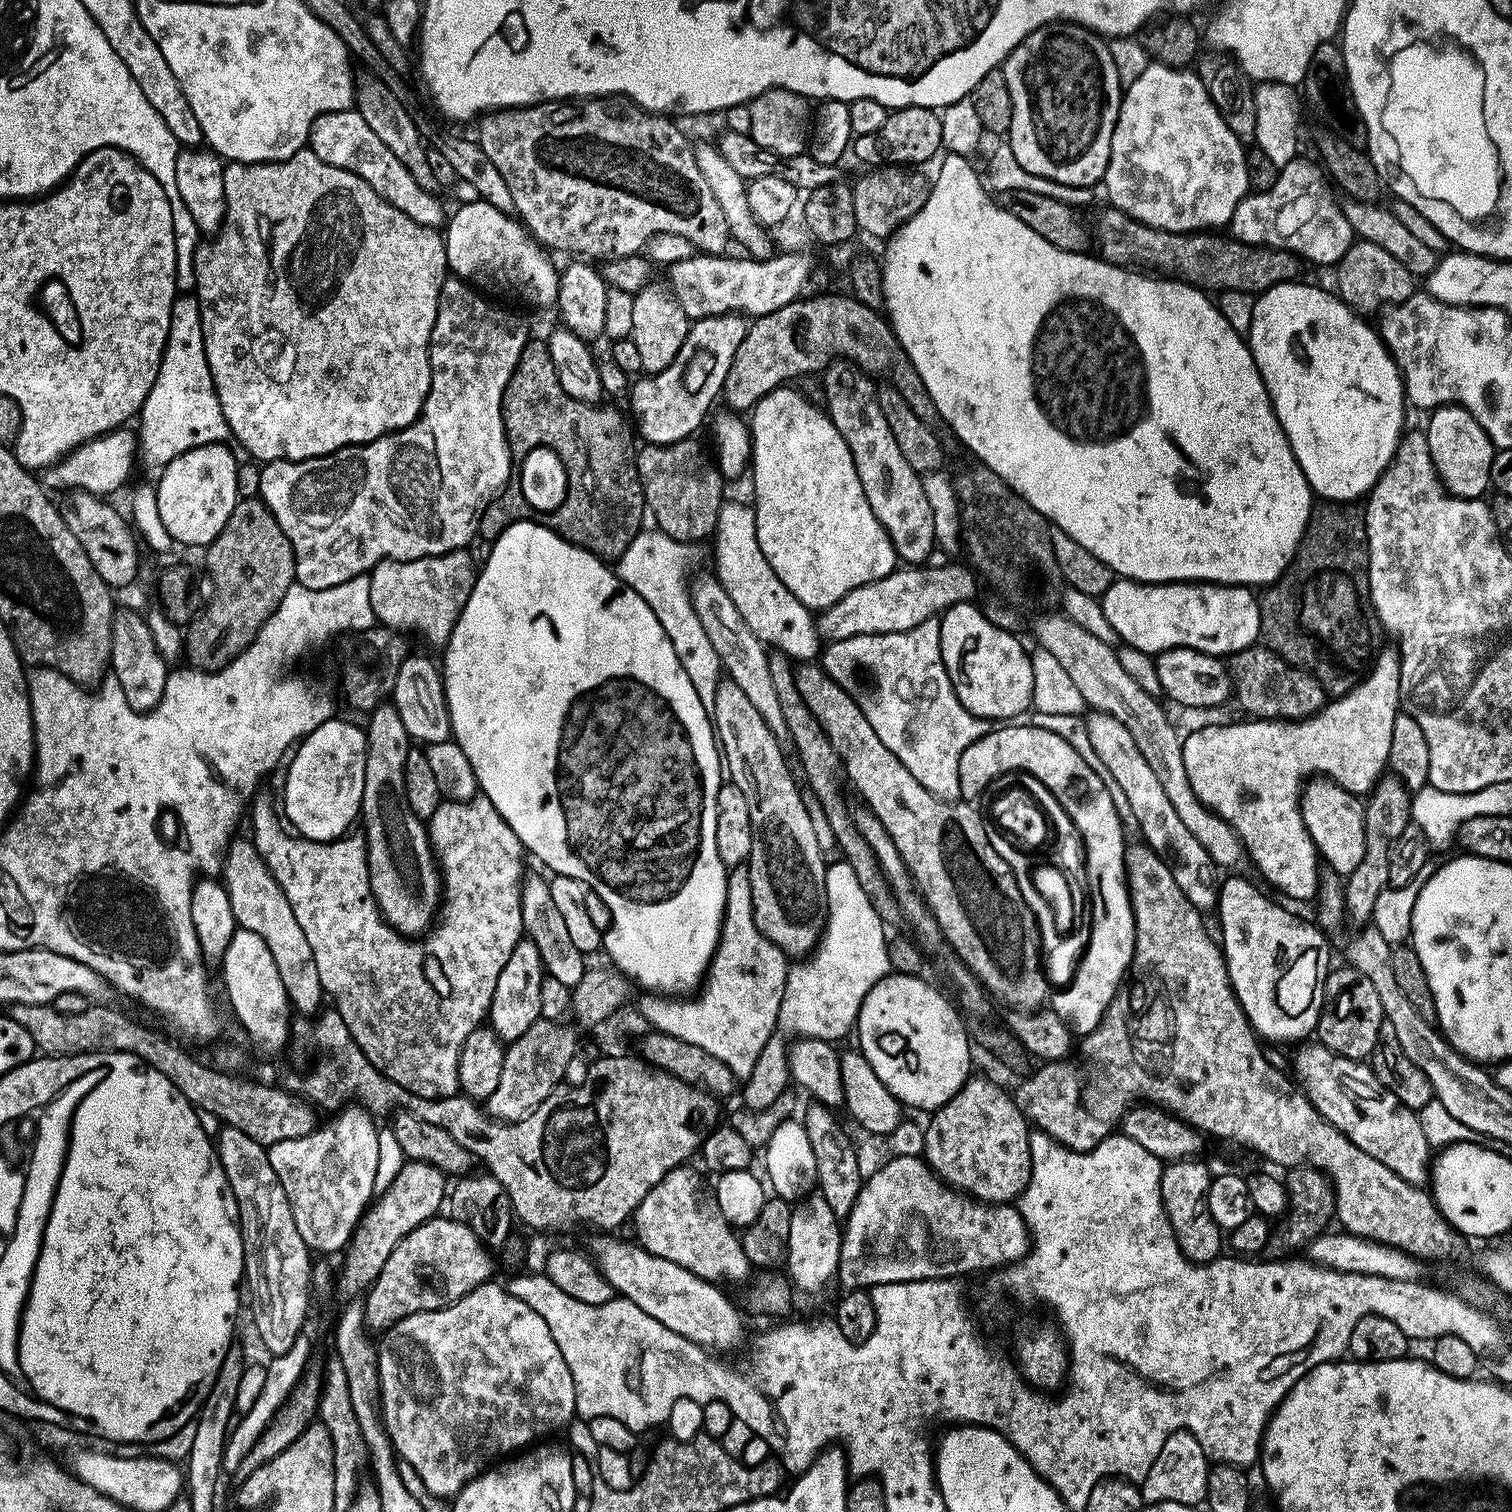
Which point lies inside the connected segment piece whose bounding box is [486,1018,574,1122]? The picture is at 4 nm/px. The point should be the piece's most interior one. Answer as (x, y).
(534, 1065)

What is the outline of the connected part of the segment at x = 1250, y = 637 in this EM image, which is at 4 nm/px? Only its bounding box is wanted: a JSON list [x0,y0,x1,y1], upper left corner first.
[1102,579,1261,658]

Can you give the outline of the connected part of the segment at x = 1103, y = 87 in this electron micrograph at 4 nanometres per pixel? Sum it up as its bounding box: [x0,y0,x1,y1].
[1002,22,1122,187]

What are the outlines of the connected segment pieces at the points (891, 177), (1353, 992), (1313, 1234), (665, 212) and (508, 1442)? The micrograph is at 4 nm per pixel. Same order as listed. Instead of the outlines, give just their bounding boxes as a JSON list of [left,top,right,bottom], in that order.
[[852,166,932,238],[1315,967,1385,1061],[1267,1166,1336,1258],[478,96,730,258],[376,1282,576,1497]]

